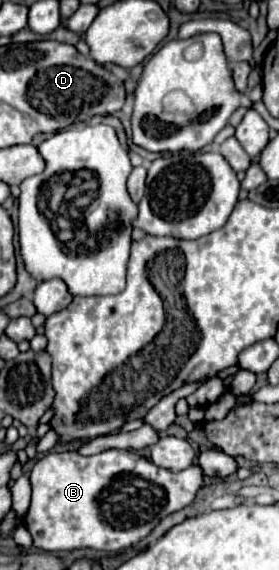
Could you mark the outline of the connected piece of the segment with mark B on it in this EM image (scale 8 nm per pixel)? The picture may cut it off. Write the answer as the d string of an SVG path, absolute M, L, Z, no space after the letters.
M109 449L89 457L75 451L47 453L35 463L29 479L33 495L23 525L31 533L33 545L43 551L73 551L87 547L105 553L119 553L121 549L129 549L145 539L163 517L187 507L195 499L195 493L203 487L201 467L191 465L183 471L171 473L127 449Z

